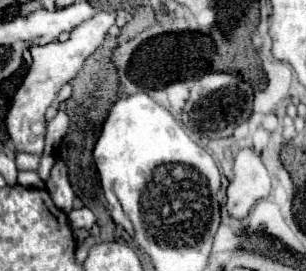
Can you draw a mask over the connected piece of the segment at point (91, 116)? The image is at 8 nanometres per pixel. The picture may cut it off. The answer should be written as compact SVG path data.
M106 37L106 41L90 55L90 59L86 59L80 75L70 81L72 87L72 95L68 101L64 101L60 105L60 109L64 109L68 115L70 115L70 127L68 127L68 133L64 137L64 145L72 147L72 149L64 149L62 151L62 157L70 163L68 165L68 177L70 177L70 185L74 189L74 193L82 199L82 203L86 207L90 207L98 219L98 227L100 227L100 239L102 241L112 241L114 239L114 221L108 213L108 209L104 207L104 201L102 201L102 187L100 187L100 179L98 179L98 171L96 171L96 165L94 159L92 159L92 149L94 149L94 143L102 131L102 123L110 111L110 107L116 103L116 99L120 97L120 87L118 85L118 71L112 63L112 51L116 49L116 39L114 37Z

